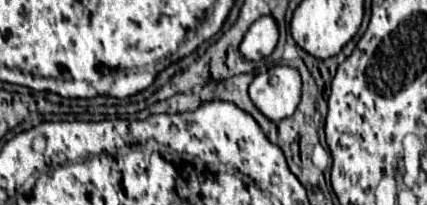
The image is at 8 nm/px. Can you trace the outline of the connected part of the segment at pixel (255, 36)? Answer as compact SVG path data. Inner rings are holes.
M264 16L260 18L260 22L254 22L248 30L248 34L244 36L244 42L240 44L240 52L248 58L248 60L264 60L268 58L276 44L278 44L278 24L272 16Z

